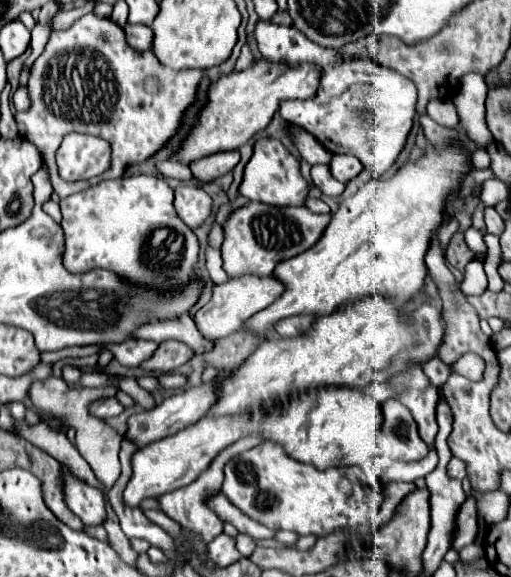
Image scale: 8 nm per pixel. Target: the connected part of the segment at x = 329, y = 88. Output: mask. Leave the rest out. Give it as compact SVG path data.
M260 21L256 41L264 59L286 65L318 65L320 87L316 97L288 99L280 103L280 115L286 123L312 133L328 151L354 155L374 175L386 173L402 153L416 117L416 87L398 71L382 67L372 59L340 57L338 49L324 49L306 39L294 27Z

